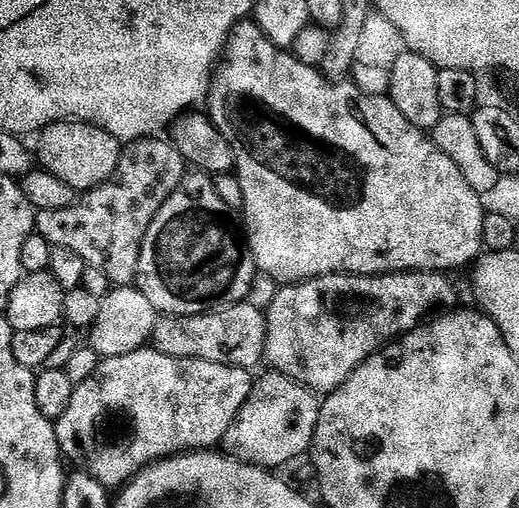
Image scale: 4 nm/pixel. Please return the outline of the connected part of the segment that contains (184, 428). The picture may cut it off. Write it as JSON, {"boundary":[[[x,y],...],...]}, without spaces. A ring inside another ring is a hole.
{"boundary":[[[142,348],[131,352],[127,356],[118,358],[106,358],[100,364],[97,371],[87,380],[76,383],[74,396],[71,404],[67,407],[67,412],[55,422],[57,427],[57,439],[61,445],[62,455],[70,459],[78,458],[80,464],[86,471],[93,474],[95,480],[108,488],[120,488],[136,476],[142,468],[150,466],[153,462],[160,462],[162,458],[176,458],[179,454],[192,452],[195,450],[212,450],[220,447],[224,443],[227,432],[235,420],[235,416],[243,408],[247,396],[253,390],[255,378],[252,373],[238,366],[228,366],[227,364],[215,364],[207,360],[198,358],[176,358],[175,356],[163,356],[163,352],[152,348]]]}

